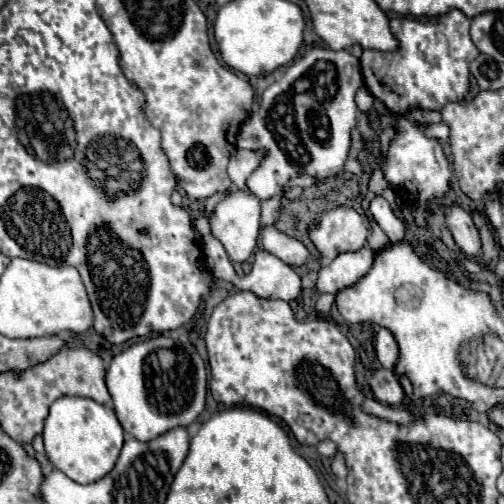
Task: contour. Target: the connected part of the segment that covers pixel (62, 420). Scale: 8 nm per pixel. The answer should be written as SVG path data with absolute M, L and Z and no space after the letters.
M62 396L50 406L44 426L44 446L48 460L78 484L90 484L104 478L122 450L122 426L112 408L90 398Z

